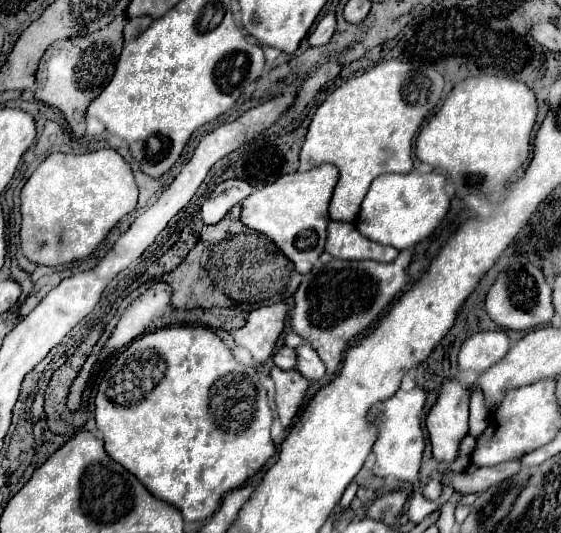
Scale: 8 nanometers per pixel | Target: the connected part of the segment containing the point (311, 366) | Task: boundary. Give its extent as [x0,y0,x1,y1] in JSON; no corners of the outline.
[297,341,325,381]

